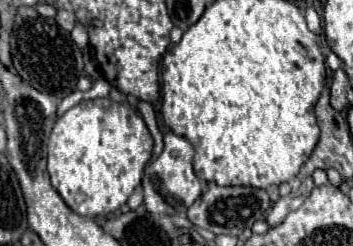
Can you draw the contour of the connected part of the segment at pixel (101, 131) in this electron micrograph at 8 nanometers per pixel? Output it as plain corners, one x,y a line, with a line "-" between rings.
109,97
91,99
71,107
53,125
47,171
57,193
77,215
109,215
141,185
151,153
153,137
135,109

